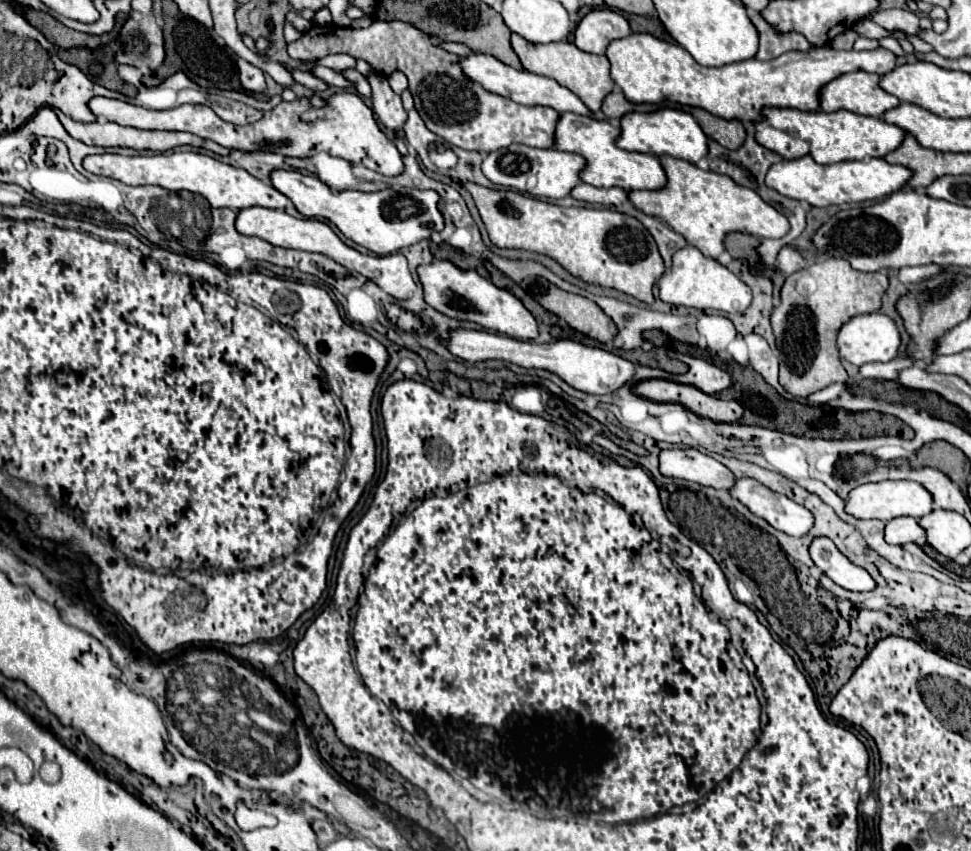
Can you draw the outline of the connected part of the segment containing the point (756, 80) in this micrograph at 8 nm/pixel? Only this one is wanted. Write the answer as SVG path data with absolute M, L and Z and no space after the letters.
M633 33L625 39L617 39L607 49L607 59L611 61L611 77L613 81L623 89L627 101L631 103L681 103L691 107L701 107L717 117L723 119L737 119L743 123L757 123L763 121L763 109L765 107L793 107L801 111L819 111L819 91L833 79L851 73L851 71L867 71L885 75L891 73L897 67L895 53L877 47L873 51L837 51L831 47L811 47L809 51L787 51L781 57L773 61L759 61L759 59L747 59L739 63L729 63L723 67L703 67L699 65L689 51L685 51L681 45L673 45L667 41L661 41L647 33Z

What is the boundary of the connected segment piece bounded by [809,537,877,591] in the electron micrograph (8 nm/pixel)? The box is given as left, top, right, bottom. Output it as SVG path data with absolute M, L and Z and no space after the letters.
M815 539L809 547L809 553L817 569L821 569L841 587L849 591L873 591L877 587L875 579L867 573L867 569L855 565L849 557L845 557L831 539Z

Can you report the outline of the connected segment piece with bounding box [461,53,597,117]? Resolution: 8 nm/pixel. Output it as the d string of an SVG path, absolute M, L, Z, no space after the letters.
M481 53L481 55L463 57L461 59L461 67L463 67L465 75L469 75L469 79L481 83L491 93L497 93L497 95L513 99L515 103L521 103L521 105L543 105L543 107L551 107L551 109L555 109L559 113L571 111L571 113L585 115L585 117L597 117L597 113L593 113L573 91L569 91L567 87L561 87L555 79L541 77L541 75L535 75L535 73L529 73L529 71L517 71L517 69L501 63L499 59L495 59L491 55L483 55Z

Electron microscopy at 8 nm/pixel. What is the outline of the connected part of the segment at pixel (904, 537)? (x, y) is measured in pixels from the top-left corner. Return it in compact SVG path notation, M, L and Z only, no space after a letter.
M897 517L891 519L885 527L885 541L893 545L905 545L905 543L917 543L925 545L925 531L913 517Z

